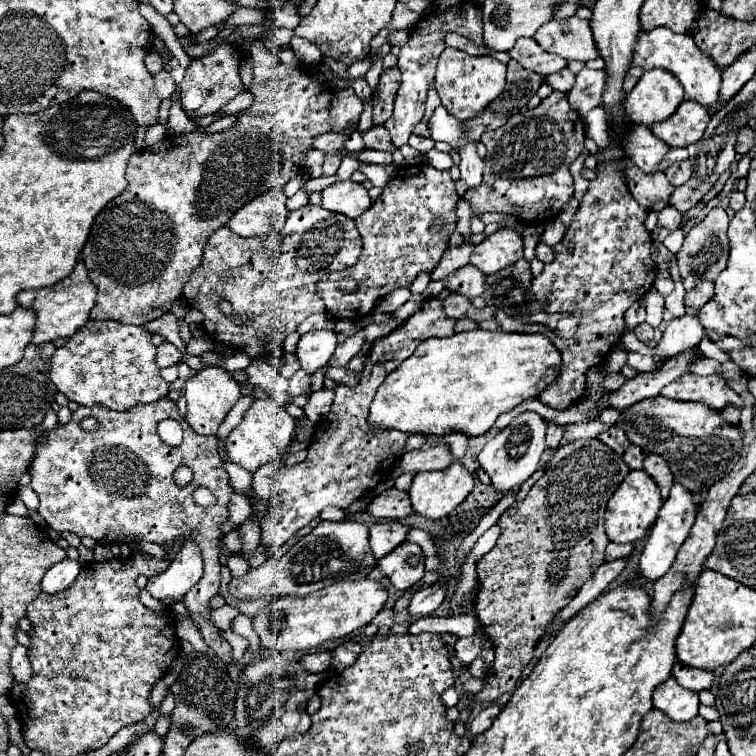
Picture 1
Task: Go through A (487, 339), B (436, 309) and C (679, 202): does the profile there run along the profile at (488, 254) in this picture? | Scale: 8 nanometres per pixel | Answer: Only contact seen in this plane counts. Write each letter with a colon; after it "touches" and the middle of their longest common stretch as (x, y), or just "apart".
A: apart
B: apart
C: apart

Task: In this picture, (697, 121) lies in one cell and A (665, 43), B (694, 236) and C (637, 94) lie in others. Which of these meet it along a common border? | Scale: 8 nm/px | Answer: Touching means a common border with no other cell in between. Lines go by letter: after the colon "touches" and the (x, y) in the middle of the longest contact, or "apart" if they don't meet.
A: touches (696, 101)
B: apart
C: touches (671, 115)

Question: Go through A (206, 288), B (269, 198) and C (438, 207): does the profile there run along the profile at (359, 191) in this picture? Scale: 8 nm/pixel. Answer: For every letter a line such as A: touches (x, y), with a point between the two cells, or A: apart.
A: touches (337, 212)
B: apart
C: touches (364, 212)

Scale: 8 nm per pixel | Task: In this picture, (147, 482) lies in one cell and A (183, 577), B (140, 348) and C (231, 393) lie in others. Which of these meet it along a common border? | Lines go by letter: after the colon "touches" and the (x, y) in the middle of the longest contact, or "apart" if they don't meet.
A: touches (202, 561)
B: touches (124, 410)
C: touches (197, 431)

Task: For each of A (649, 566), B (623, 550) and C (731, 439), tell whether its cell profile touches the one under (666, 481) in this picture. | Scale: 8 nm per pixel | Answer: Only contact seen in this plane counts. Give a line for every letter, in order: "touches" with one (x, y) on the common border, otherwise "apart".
A: touches (669, 492)
B: apart
C: touches (666, 463)

